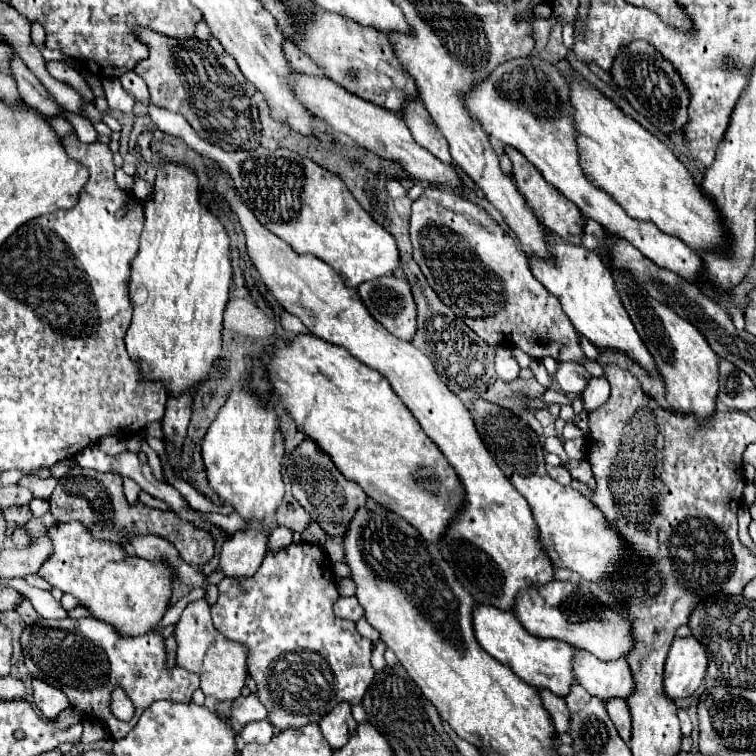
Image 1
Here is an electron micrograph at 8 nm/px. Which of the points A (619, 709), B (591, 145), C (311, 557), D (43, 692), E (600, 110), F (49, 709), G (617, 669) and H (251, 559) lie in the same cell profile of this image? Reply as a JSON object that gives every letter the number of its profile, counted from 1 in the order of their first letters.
{"A":1,"B":2,"C":3,"D":4,"E":2,"F":4,"G":5,"H":6}

